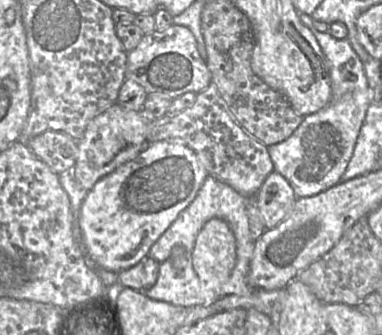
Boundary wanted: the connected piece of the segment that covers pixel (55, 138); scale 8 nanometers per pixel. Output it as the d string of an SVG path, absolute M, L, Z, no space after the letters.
M48 130L26 143L56 174L72 169L76 163L78 141L65 133Z

